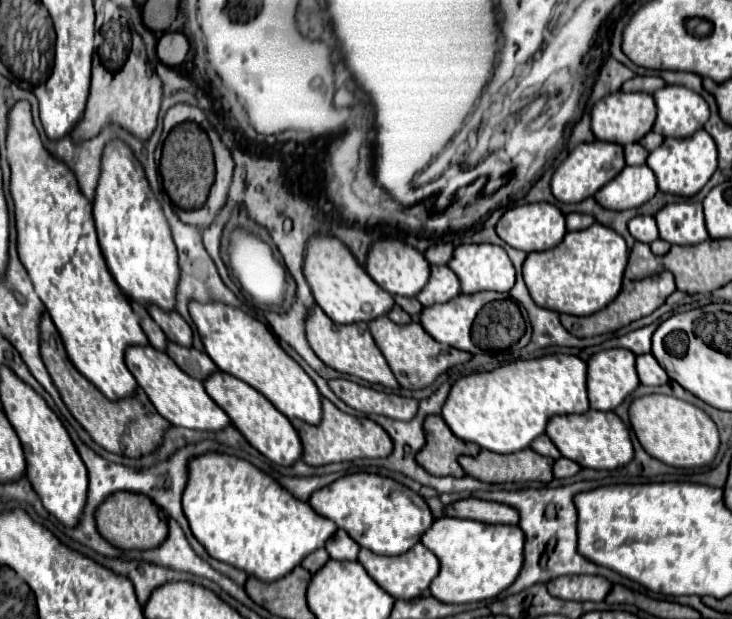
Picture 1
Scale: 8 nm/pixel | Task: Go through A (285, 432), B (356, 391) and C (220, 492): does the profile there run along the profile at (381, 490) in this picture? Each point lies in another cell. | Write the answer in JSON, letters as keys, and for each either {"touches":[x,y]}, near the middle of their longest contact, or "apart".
{"A":"apart","B":"apart","C":{"touches":[322,515]}}

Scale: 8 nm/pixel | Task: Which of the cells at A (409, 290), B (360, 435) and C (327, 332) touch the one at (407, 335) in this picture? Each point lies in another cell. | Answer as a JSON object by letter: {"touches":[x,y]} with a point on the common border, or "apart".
{"A":"apart","B":"apart","C":{"touches":[383,355]}}

